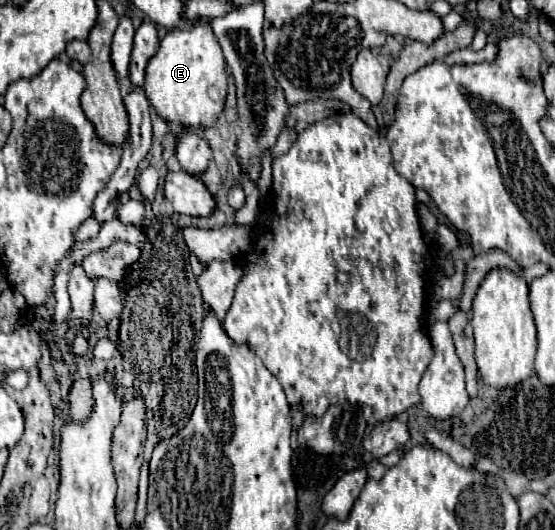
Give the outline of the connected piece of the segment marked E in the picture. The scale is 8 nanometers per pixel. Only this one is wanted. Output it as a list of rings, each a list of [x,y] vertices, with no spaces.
[[[203,18],[193,20],[191,30],[171,30],[147,64],[145,94],[157,114],[173,124],[197,130],[217,120],[227,98],[227,70],[217,36]]]

